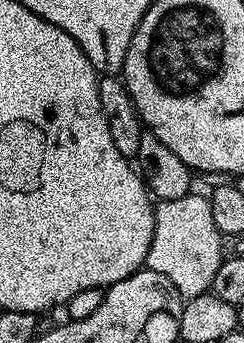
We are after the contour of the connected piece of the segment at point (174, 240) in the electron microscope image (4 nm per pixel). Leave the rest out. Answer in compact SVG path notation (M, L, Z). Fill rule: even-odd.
M188 194L172 200L160 200L154 205L153 242L149 246L146 267L164 276L184 301L204 295L213 282L213 274L225 259L224 237L213 222L211 201L206 195Z

